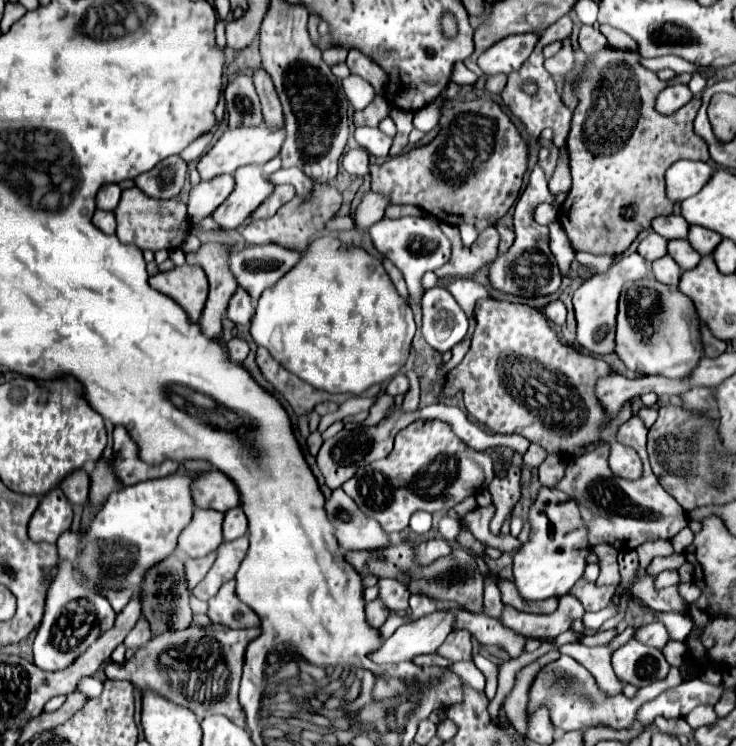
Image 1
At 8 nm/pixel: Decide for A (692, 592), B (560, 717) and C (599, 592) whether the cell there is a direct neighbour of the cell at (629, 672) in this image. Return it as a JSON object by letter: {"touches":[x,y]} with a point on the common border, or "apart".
{"A":"apart","B":{"touches":[655,680]},"C":"apart"}

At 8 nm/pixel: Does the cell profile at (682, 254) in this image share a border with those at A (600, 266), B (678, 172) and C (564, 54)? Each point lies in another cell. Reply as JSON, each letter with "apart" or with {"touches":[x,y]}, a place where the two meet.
{"A":"apart","B":"apart","C":"apart"}

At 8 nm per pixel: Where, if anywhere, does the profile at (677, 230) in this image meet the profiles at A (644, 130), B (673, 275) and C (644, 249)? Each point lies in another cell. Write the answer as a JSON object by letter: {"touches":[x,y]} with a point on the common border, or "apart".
{"A":{"touches":[659,216]},"B":"apart","C":{"touches":[659,234]}}

